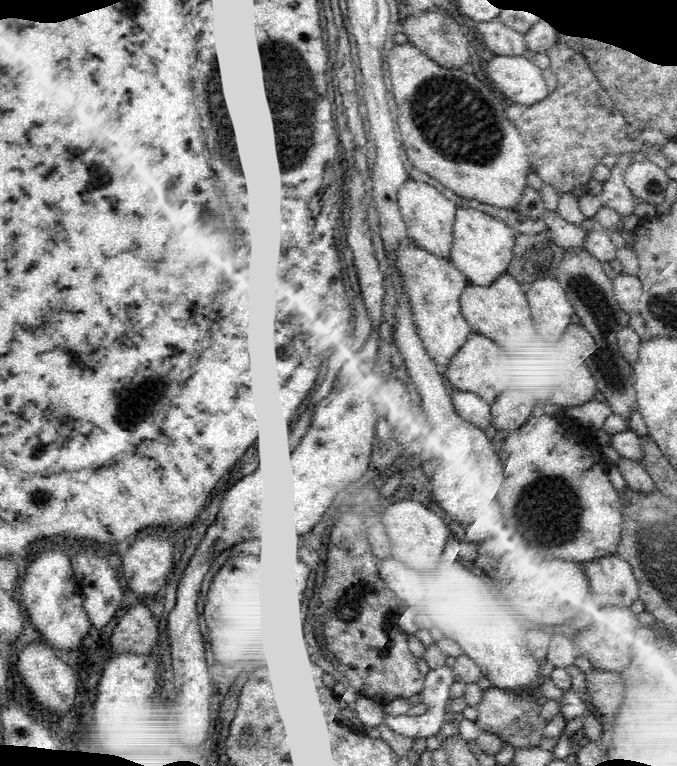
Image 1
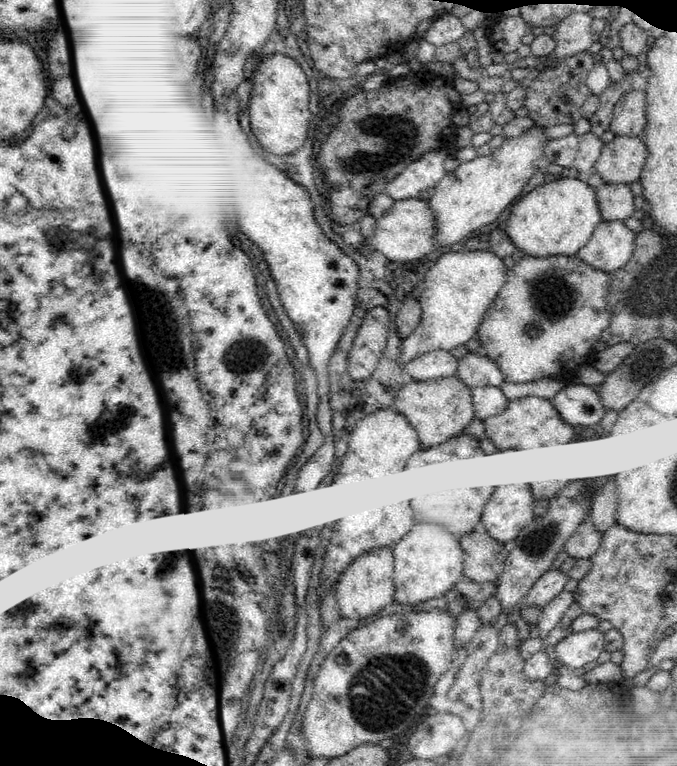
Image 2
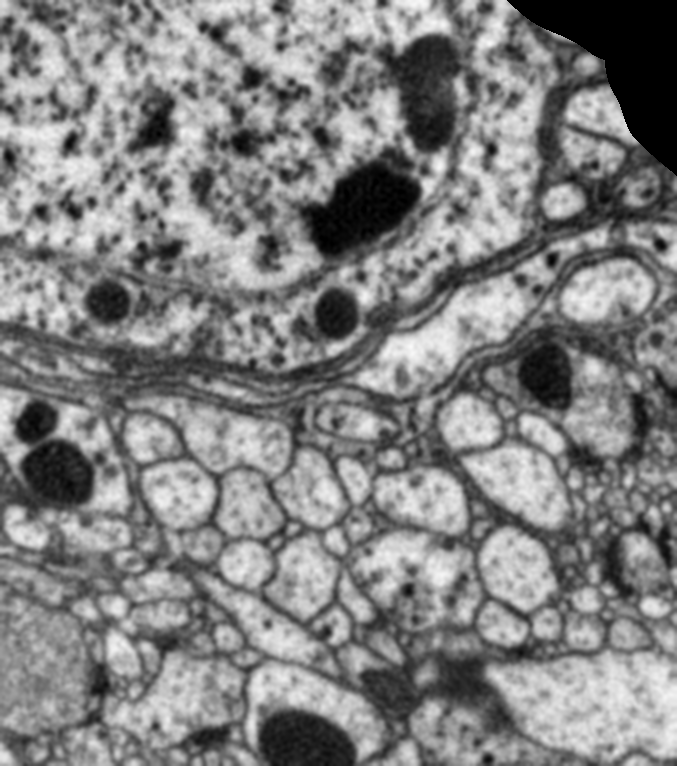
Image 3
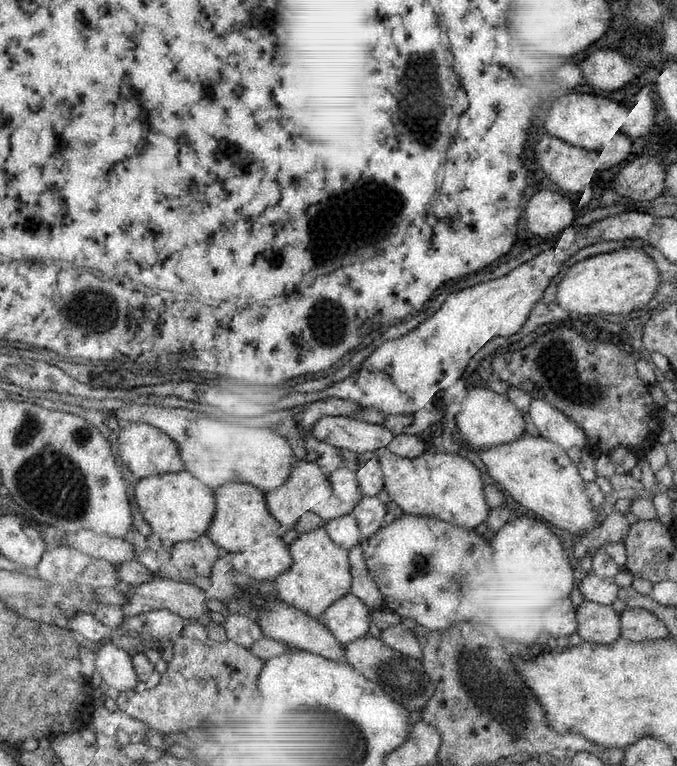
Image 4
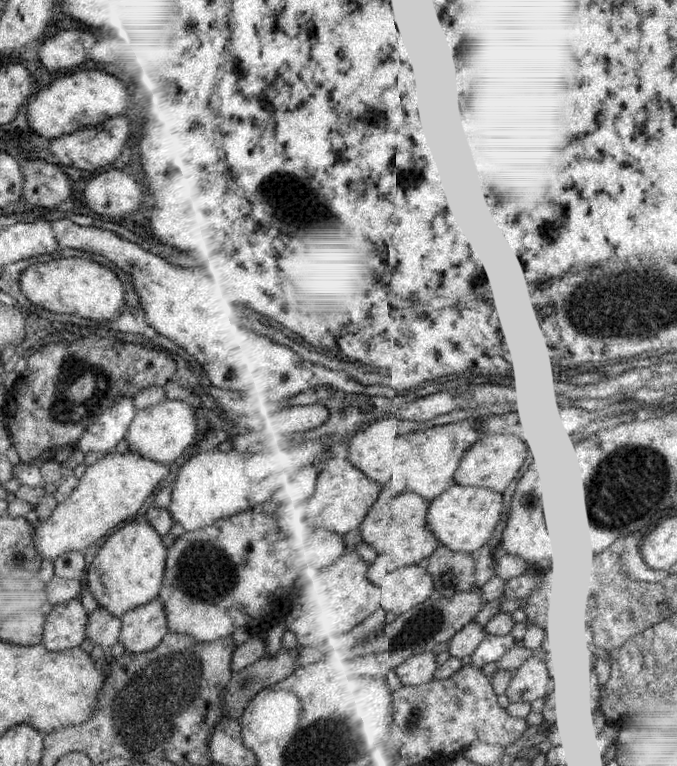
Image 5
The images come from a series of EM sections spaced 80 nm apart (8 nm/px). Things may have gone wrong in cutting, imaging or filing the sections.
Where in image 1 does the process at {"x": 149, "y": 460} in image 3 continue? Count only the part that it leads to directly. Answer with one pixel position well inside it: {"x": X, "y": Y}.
{"x": 429, "y": 215}

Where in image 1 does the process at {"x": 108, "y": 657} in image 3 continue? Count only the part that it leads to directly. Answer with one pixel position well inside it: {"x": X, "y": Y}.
{"x": 650, "y": 183}

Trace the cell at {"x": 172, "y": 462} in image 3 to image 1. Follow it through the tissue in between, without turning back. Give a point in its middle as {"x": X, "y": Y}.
{"x": 482, "y": 246}

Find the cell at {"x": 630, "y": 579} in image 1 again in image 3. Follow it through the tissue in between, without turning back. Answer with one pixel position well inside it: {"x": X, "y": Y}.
{"x": 499, "y": 626}

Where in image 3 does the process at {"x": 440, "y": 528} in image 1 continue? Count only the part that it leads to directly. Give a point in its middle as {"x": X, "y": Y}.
{"x": 467, "y": 422}

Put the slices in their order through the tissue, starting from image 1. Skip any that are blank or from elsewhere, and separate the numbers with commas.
1, 5, 2, 4, 3

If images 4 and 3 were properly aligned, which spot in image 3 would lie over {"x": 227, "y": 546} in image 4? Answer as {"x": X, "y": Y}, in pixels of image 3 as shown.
{"x": 236, "y": 535}

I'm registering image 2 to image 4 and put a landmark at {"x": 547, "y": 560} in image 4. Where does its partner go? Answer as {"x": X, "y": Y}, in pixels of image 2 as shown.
{"x": 549, "y": 207}

